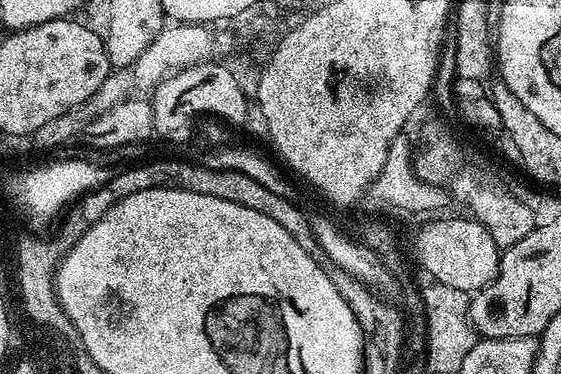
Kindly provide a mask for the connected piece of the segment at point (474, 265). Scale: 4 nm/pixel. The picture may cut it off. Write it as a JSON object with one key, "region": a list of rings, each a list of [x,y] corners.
{"region":[[[469,216],[442,218],[418,230],[414,238],[414,258],[430,273],[429,277],[451,288],[477,292],[485,288],[497,275],[500,247],[488,236],[480,223]]]}

